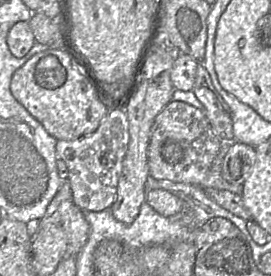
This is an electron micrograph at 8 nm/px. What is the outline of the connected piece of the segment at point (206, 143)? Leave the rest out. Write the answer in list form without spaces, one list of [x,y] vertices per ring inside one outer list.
[[[171,101],[157,115],[150,136],[147,158],[149,174],[155,180],[200,185],[221,147],[202,110],[185,102]]]

